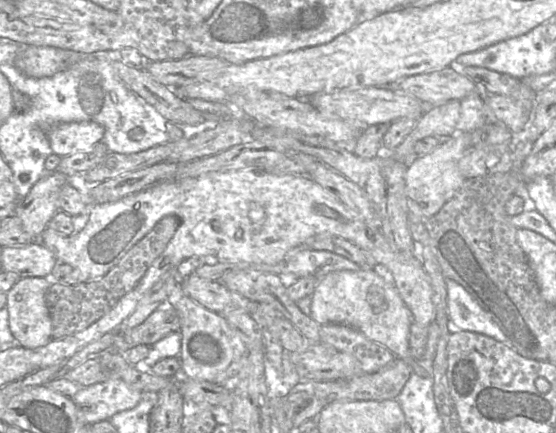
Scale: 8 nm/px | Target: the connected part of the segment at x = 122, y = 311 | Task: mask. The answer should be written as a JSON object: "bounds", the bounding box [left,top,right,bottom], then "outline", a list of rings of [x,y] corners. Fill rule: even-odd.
{"bounds":[36,170,434,368],"outline":[[[253,170],[209,172],[194,178],[159,182],[118,201],[87,206],[90,206],[90,218],[79,233],[63,236],[48,226],[38,239],[54,253],[59,263],[69,264],[79,270],[80,282],[90,282],[104,277],[132,247],[154,230],[156,224],[163,217],[170,214],[177,216],[178,229],[165,250],[148,268],[135,288],[124,295],[110,312],[87,329],[61,339],[51,339],[45,346],[36,350],[40,356],[40,368],[55,365],[71,357],[89,343],[119,328],[132,314],[139,300],[160,278],[169,270],[177,268],[185,259],[212,255],[218,258],[219,261],[243,261],[249,264],[277,265],[284,262],[287,253],[291,249],[303,245],[308,238],[320,233],[329,233],[350,241],[369,254],[377,264],[389,271],[400,297],[412,313],[413,322],[427,328],[434,317],[431,281],[421,263],[417,245],[415,252],[396,249],[384,236],[380,226],[369,224],[363,216],[348,209],[333,192],[325,189],[312,179],[297,174],[275,175]],[[254,204],[261,205],[266,214],[264,224],[259,230],[253,228],[248,216],[249,209]]]}

